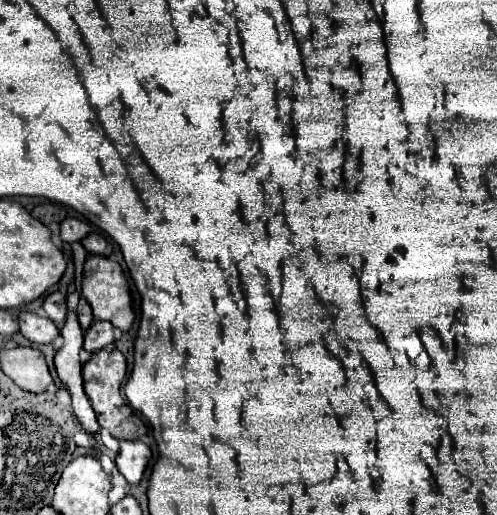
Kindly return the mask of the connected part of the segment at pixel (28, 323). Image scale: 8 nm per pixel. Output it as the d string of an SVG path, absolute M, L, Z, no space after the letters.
M28 311L20 313L20 331L28 341L38 345L48 345L60 335L60 329L56 327L54 321L50 321L48 317L40 317L38 313L28 313Z

